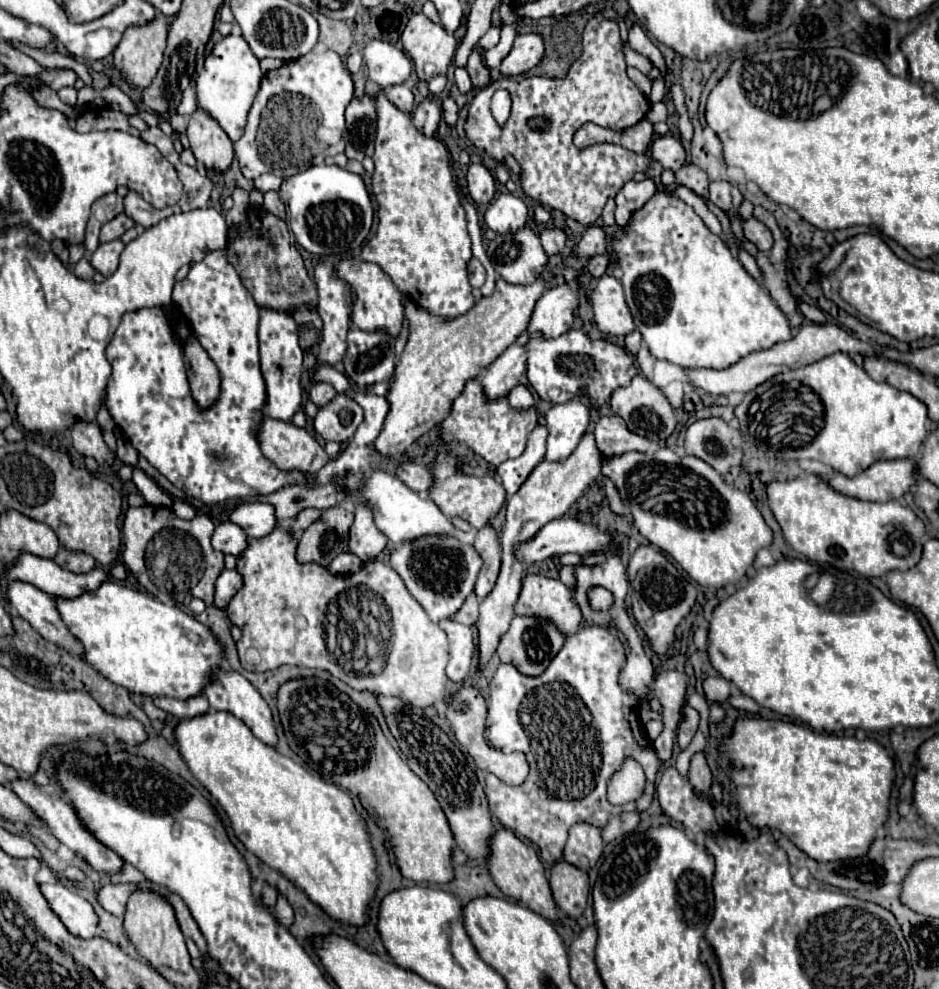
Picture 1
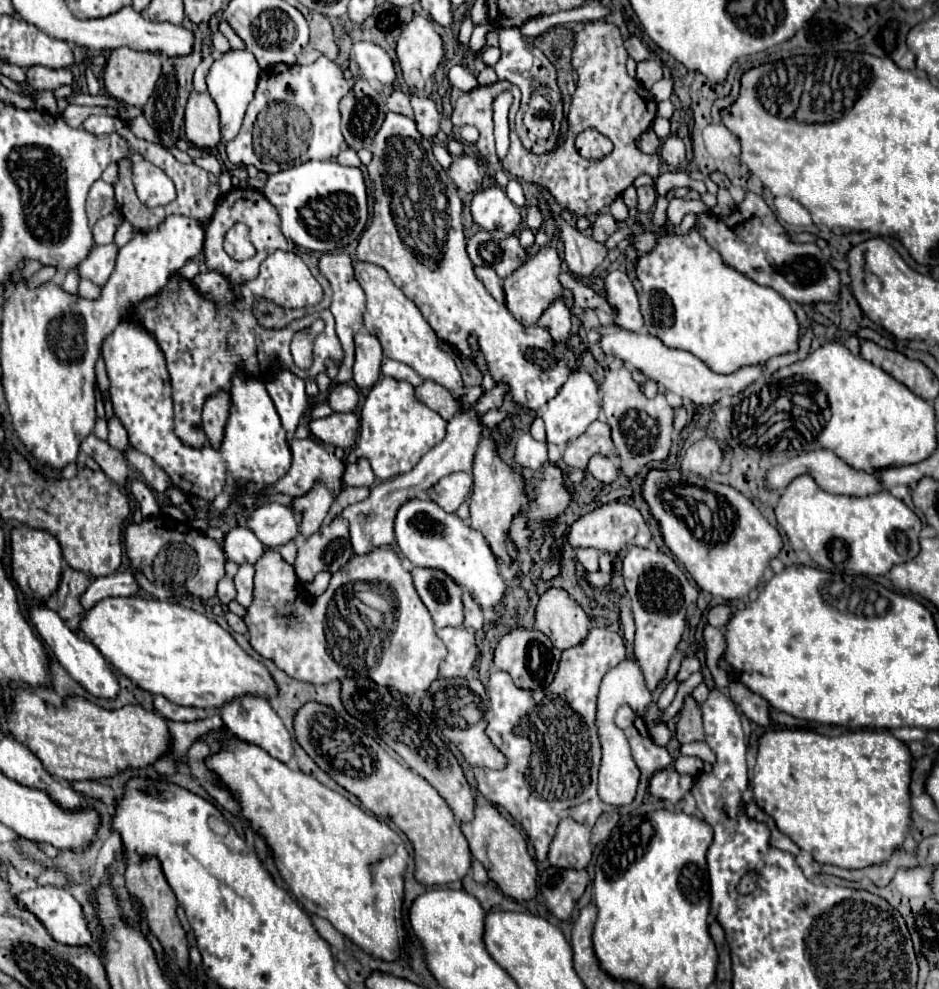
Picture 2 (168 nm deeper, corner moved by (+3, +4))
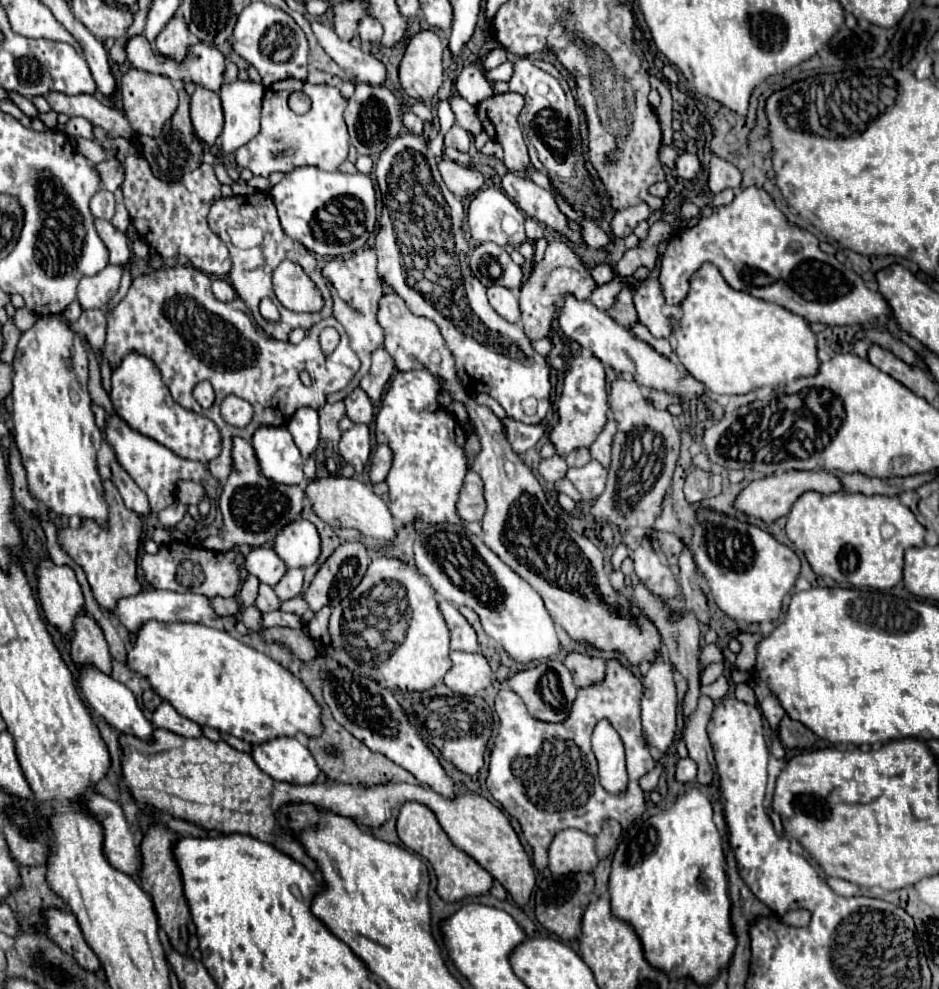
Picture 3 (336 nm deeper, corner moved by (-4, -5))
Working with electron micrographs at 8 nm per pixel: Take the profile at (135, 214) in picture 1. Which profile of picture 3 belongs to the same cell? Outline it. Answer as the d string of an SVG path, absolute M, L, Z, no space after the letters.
M94 128L94 134L100 146L108 154L122 160L126 168L126 180L122 184L122 192L124 192L124 202L130 212L132 224L138 228L140 238L154 248L158 244L158 254L164 260L184 256L192 262L194 268L218 278L226 278L232 266L228 250L224 242L208 228L208 222L206 222L212 202L216 202L222 196L220 182L214 174L214 168L210 164L200 164L196 170L188 172L180 182L166 184L152 174L146 158L130 140L124 140L124 138L110 140L100 128Z

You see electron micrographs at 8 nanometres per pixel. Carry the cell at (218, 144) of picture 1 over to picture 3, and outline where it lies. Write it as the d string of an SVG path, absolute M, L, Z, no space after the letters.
M196 86L190 96L190 118L196 136L208 146L212 146L224 126L220 96L212 90Z

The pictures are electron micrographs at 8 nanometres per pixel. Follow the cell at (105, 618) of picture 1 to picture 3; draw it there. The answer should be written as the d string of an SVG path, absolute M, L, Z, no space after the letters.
M150 620L140 632L128 650L128 668L144 676L160 698L168 700L178 714L190 718L200 726L210 726L218 732L232 734L250 744L264 744L274 738L294 738L296 734L306 734L308 738L318 738L324 730L322 726L322 708L308 692L304 682L296 678L290 670L282 668L278 662L268 658L262 652L242 644L226 630L210 628L204 624L174 622L164 624Z

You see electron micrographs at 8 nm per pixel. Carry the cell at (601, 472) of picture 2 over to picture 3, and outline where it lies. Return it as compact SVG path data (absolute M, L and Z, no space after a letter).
M610 418L602 428L600 436L596 438L596 442L590 446L590 454L604 466L610 466L610 446L612 446L614 434L616 434L616 422Z

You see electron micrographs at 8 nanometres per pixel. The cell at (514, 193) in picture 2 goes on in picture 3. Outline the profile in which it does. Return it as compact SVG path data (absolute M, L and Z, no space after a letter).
M526 218L526 236L528 236L528 240L532 240L532 242L544 238L544 226L542 226L540 222L532 220L532 218Z

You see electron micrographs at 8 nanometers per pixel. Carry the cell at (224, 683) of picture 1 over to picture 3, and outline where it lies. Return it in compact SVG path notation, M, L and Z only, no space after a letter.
M276 738L252 748L252 758L270 778L290 784L312 784L320 768L310 750L296 738Z

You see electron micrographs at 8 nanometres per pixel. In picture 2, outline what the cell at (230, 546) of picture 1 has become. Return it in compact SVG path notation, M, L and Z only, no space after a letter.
M233 527L225 535L223 545L225 545L225 555L239 565L241 563L255 563L265 551L265 545L247 527Z

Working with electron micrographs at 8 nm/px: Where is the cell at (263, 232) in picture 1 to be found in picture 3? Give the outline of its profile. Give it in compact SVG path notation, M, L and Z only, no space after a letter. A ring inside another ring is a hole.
M256 192L252 196L230 196L230 198L220 198L212 204L210 214L208 214L208 224L212 228L214 234L218 234L222 238L222 242L226 244L230 258L232 258L232 272L228 274L228 282L232 284L234 280L234 290L238 292L238 296L248 304L248 308L252 310L252 316L256 318L256 322L264 328L264 332L276 340L288 340L290 330L294 328L312 328L316 322L320 322L322 318L328 318L332 314L332 298L328 292L328 286L322 278L318 260L314 254L310 254L300 242L294 242L292 238L288 238L278 222L278 214L274 208L274 202L270 198L268 192ZM254 230L258 230L258 234L254 236ZM282 260L290 260L294 264L300 264L304 268L304 272L314 280L314 284L318 286L322 298L324 298L324 308L320 312L290 312L286 310L272 288L272 274L278 268L278 264ZM262 298L272 298L274 304L278 306L280 312L280 320L278 322L268 322L262 318L258 304Z

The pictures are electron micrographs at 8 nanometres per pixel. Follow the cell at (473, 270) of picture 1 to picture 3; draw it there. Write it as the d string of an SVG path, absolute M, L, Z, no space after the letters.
M490 286L488 288L490 306L508 322L520 322L520 308L518 308L518 292L512 292L504 286Z

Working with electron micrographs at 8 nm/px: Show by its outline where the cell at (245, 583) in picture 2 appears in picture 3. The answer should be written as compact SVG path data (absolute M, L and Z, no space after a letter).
M260 584L260 592L258 592L258 598L256 598L256 606L262 612L274 612L274 610L280 608L280 600L278 600L276 592L270 586Z

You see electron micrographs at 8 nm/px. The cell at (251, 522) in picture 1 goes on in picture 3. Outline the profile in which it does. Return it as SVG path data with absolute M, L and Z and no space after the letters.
M296 520L278 534L274 550L288 568L312 566L322 550L320 534L312 522Z

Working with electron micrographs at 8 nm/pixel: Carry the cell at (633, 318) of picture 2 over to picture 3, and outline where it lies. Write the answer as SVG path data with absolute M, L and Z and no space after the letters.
M648 278L634 290L634 304L640 322L652 332L654 338L672 336L672 320L662 312L664 298L658 278Z

